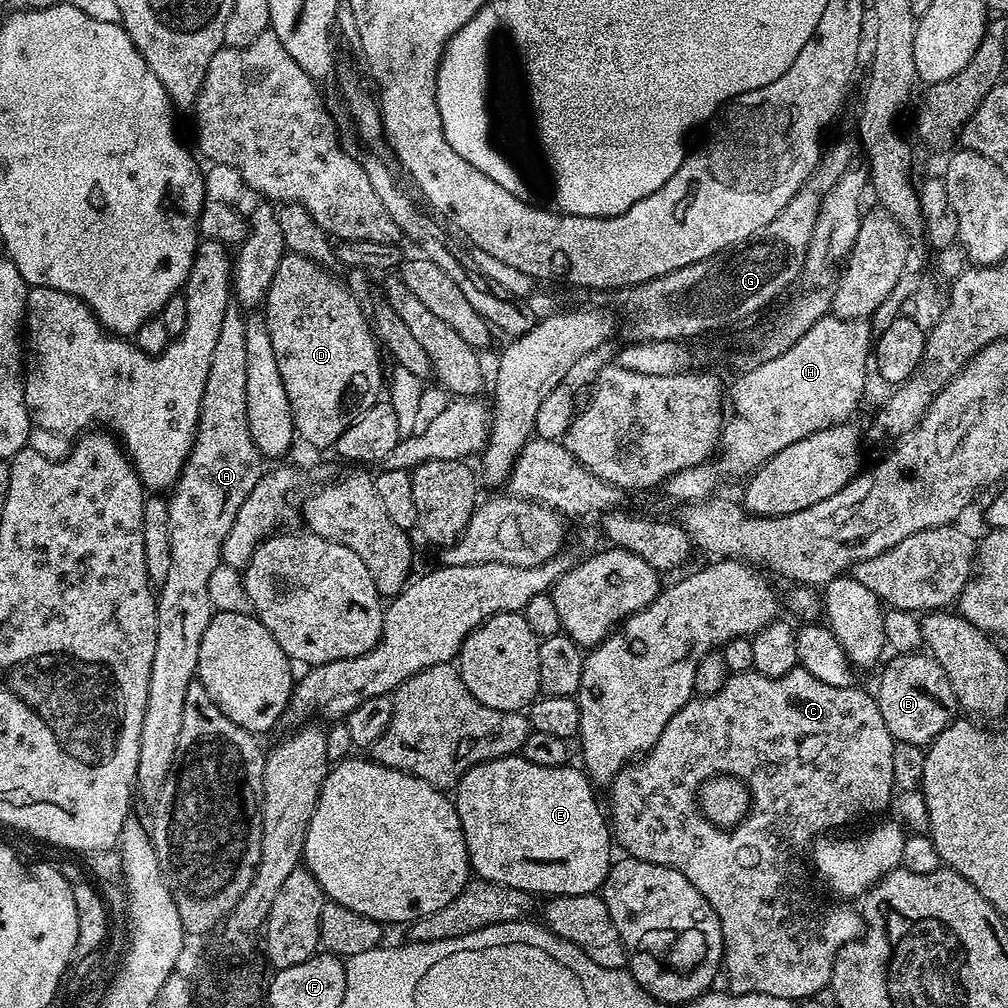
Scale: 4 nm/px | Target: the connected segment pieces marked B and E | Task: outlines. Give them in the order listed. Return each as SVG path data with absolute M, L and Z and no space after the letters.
M917 650L907 654L896 654L884 668L880 685L874 688L878 710L882 710L882 722L890 730L893 741L901 744L927 746L935 740L946 726L957 719L958 705L954 686L942 666L931 654Z
M522 755L503 756L490 762L482 762L470 770L456 783L454 789L454 803L456 813L462 822L462 834L466 838L466 850L468 851L468 863L471 871L479 879L498 882L502 886L510 886L518 890L526 890L533 894L545 892L545 897L554 896L591 896L603 885L608 877L608 871L614 863L612 848L614 849L614 836L610 831L609 821L606 819L606 812L600 809L596 801L597 789L591 780L579 767L565 766L563 768L551 768L550 766L534 766L534 762L526 762Z

